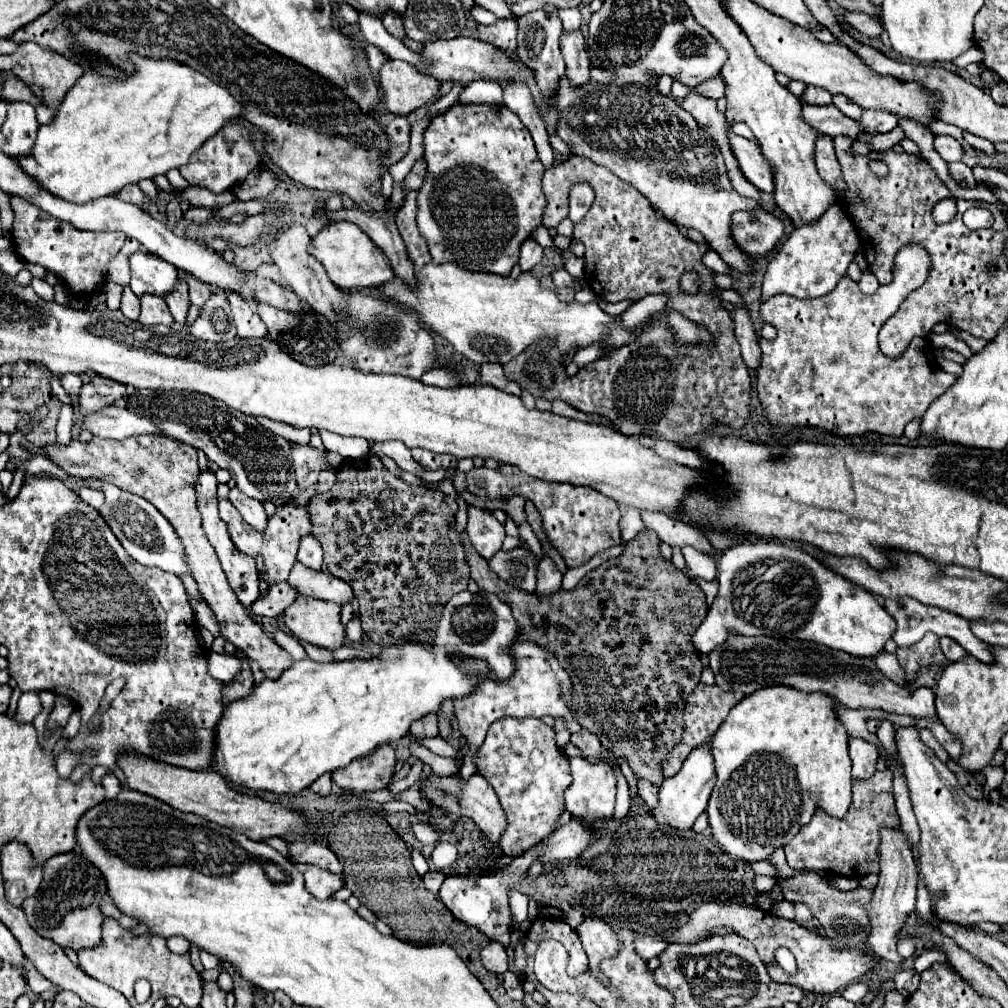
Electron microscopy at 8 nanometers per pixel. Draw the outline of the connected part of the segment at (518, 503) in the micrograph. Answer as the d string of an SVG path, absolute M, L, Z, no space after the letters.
M519 494L511 496L507 502L495 502L495 508L507 510L509 516L511 516L515 522L525 520L525 498L519 496Z

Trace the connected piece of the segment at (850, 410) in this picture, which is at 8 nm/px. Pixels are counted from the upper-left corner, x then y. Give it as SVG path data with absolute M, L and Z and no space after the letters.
M905 246L897 252L893 282L881 286L877 294L861 294L857 282L851 280L849 274L845 274L839 280L837 288L833 288L833 292L819 296L817 300L797 300L795 296L779 294L761 302L761 320L777 328L777 338L763 338L759 342L761 366L757 370L757 392L761 404L767 410L767 418L777 426L777 436L785 434L791 426L819 426L839 436L865 432L903 436L907 422L923 416L931 402L937 400L955 382L953 374L947 374L939 368L935 352L931 352L927 338L913 338L905 352L897 358L889 358L877 348L877 334L881 326L897 312L907 294L927 280L929 264L929 256L923 248Z

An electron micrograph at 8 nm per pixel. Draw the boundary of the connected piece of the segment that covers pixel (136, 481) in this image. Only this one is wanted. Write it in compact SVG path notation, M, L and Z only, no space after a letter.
M95 436L87 444L81 444L79 440L71 440L67 446L53 444L53 446L45 446L45 450L47 456L67 474L101 478L105 482L111 482L127 492L133 492L149 500L157 510L161 510L161 514L171 522L171 526L185 544L193 578L199 584L199 592L203 594L205 602L215 612L225 640L235 644L235 648L241 648L251 660L255 660L259 668L265 672L265 678L281 676L283 670L291 668L293 664L291 654L285 648L281 648L261 626L255 626L249 612L239 604L235 592L231 592L225 572L221 570L221 562L217 560L213 546L203 534L201 516L195 504L195 490L193 490L193 482L199 472L197 450L193 446L177 440L169 440L165 436L129 436L125 440L107 440Z

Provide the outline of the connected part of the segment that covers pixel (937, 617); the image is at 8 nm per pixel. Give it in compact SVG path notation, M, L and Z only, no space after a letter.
M909 596L901 598L901 600L885 600L885 610L897 620L897 630L893 634L893 640L897 646L911 646L915 642L919 642L927 632L941 636L949 636L955 642L959 642L969 654L973 654L977 660L981 662L991 662L991 652L989 646L985 642L981 642L971 630L969 630L969 622L961 620L961 616L953 614L953 612L945 612L943 608L929 608L925 604L917 604L917 600L909 600Z

